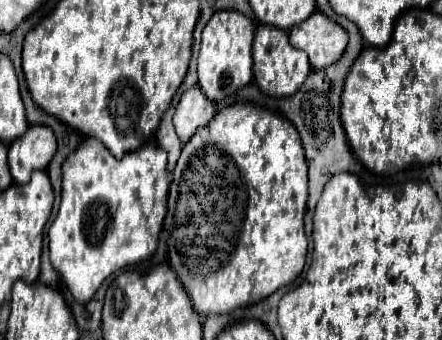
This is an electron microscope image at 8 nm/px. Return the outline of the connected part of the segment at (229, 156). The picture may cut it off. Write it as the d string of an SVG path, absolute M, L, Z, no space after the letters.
M238 100L218 112L208 126L196 130L184 144L174 168L164 232L170 268L178 274L198 314L230 314L236 308L256 304L302 272L308 248L302 222L306 200L308 168L304 148L294 124L282 114Z

